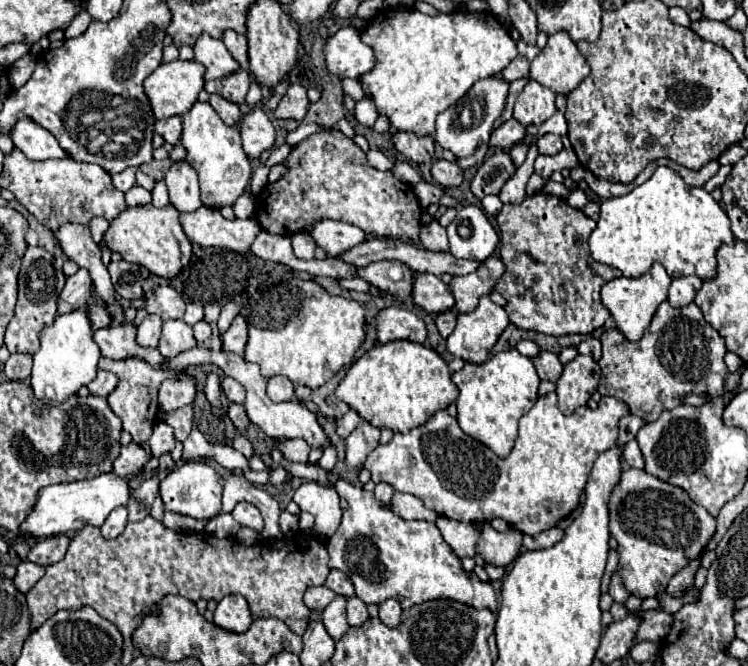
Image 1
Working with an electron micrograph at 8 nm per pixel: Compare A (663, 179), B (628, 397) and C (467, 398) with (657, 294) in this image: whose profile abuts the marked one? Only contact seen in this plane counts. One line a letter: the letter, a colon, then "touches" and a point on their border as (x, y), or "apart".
A: touches (648, 270)
B: touches (644, 330)
C: apart

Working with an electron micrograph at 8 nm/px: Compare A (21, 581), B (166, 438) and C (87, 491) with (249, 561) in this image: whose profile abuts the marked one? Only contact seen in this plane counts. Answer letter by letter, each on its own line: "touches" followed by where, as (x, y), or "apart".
A: touches (38, 580)
B: apart
C: touches (84, 526)

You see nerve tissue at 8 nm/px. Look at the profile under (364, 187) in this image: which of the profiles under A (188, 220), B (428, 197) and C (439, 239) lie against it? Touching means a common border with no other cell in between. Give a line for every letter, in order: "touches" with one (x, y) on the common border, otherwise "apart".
A: touches (257, 222)
B: touches (417, 198)
C: touches (419, 234)

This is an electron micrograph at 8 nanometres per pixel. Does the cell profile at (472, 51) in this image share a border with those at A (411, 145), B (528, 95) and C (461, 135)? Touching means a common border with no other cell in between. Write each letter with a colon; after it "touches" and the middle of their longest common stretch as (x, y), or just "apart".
A: touches (412, 133)
B: apart
C: touches (461, 97)

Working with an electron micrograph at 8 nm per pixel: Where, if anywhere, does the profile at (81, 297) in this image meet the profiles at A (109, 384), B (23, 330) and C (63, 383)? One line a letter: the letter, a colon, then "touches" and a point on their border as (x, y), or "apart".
A: apart
B: touches (58, 296)
C: touches (71, 311)

